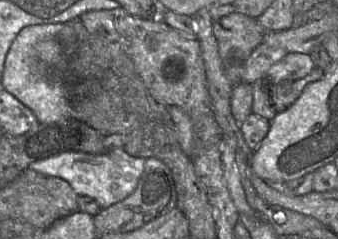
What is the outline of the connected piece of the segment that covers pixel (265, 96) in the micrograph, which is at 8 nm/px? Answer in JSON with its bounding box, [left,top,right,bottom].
[252,54,315,121]

